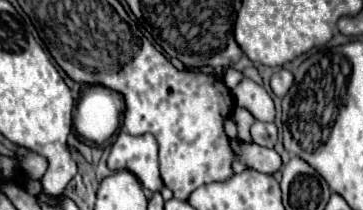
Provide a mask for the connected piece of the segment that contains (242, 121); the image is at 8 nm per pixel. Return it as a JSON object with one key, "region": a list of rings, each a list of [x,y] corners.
{"region":[[[235,107],[233,109],[233,113],[229,115],[229,119],[233,119],[235,121],[235,125],[237,125],[237,137],[241,139],[241,141],[251,141],[251,135],[249,135],[249,127],[251,127],[251,123],[255,121],[253,117],[251,117],[251,113],[249,111],[243,111],[243,107]]]}

